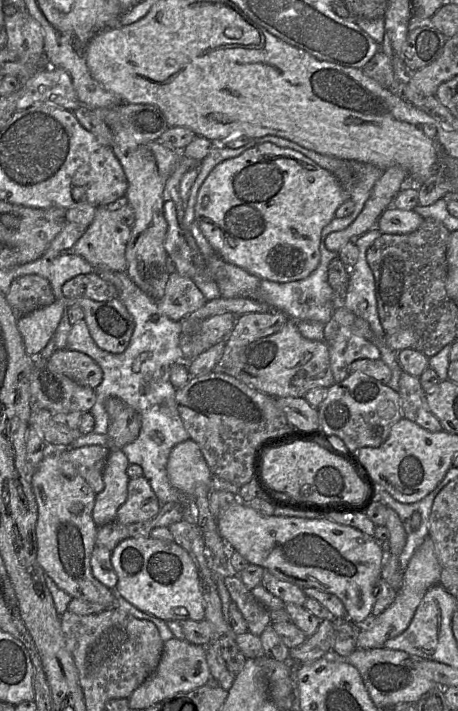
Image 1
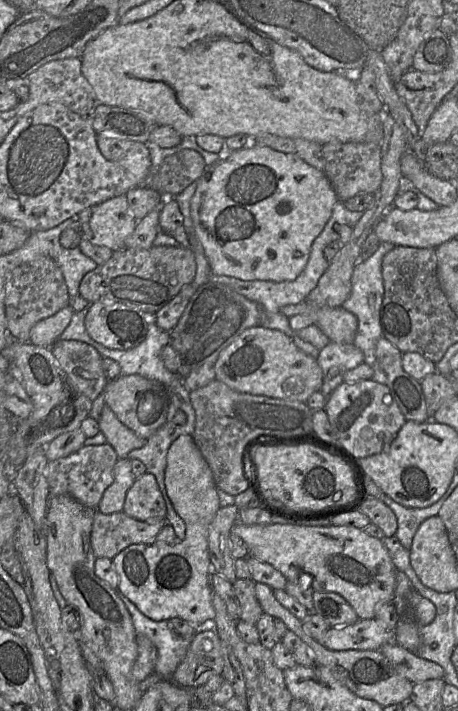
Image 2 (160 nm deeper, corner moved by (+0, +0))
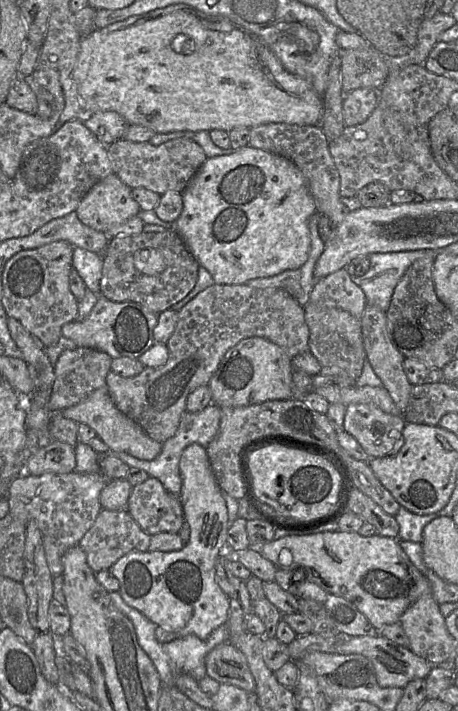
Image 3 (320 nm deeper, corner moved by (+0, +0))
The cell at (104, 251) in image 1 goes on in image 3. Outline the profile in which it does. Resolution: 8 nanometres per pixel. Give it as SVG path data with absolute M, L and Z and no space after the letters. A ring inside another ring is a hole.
M112 173L99 181L87 193L75 211L83 224L95 230L106 232L111 227L137 216L141 208L138 202L132 198L131 188L122 182L115 173Z

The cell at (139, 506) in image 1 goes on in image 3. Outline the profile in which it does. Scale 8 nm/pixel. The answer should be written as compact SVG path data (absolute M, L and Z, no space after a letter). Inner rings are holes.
M151 476L132 487L126 510L137 524L151 536L160 532L178 533L185 523L179 496L168 492L160 480Z

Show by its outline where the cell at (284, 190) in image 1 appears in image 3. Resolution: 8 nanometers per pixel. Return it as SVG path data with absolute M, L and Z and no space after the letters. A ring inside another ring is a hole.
M247 145L228 155L207 158L182 192L182 202L183 210L174 222L175 231L183 239L199 265L208 270L215 284L246 284L252 279L275 276L287 270L300 268L308 258L311 244L308 222L317 213L317 208L305 177L293 162L284 157Z

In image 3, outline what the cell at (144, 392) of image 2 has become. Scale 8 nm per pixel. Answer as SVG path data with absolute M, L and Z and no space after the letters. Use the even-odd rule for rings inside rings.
M213 284L185 304L178 311L178 322L166 345L168 361L158 367L145 367L133 377L122 377L112 370L106 376L106 386L115 406L127 417L135 421L153 440L165 442L176 433L181 416L186 411L188 395L200 386L209 384L226 352L241 340L262 337L284 350L293 359L309 350L310 330L305 320L304 306L301 306L283 289L259 289L248 284Z

